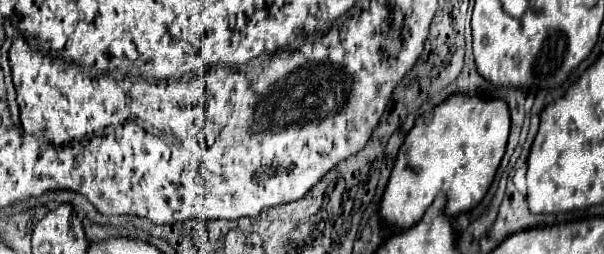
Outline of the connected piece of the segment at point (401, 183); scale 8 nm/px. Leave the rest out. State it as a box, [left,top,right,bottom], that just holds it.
[381,95,509,227]

